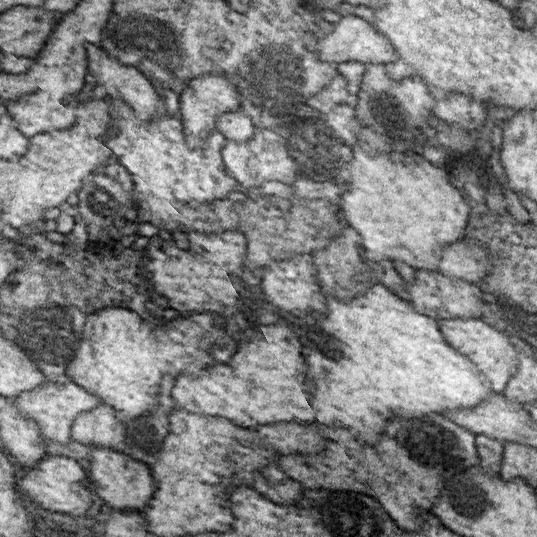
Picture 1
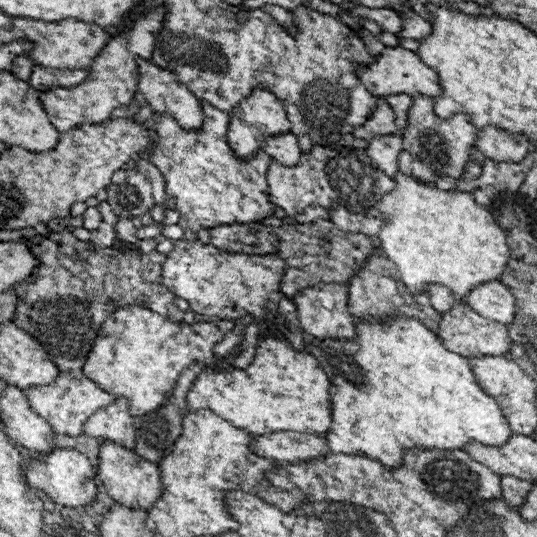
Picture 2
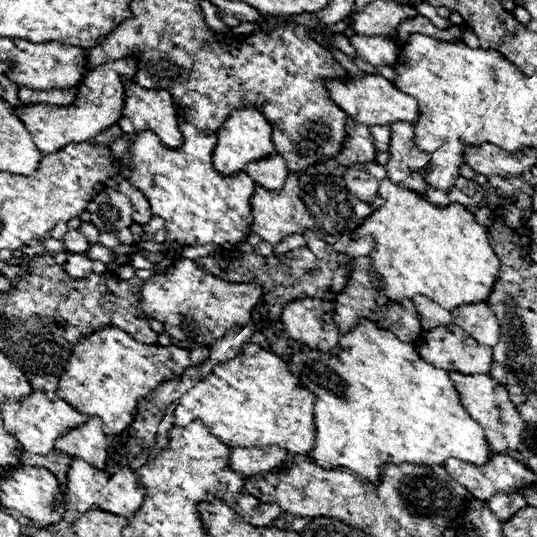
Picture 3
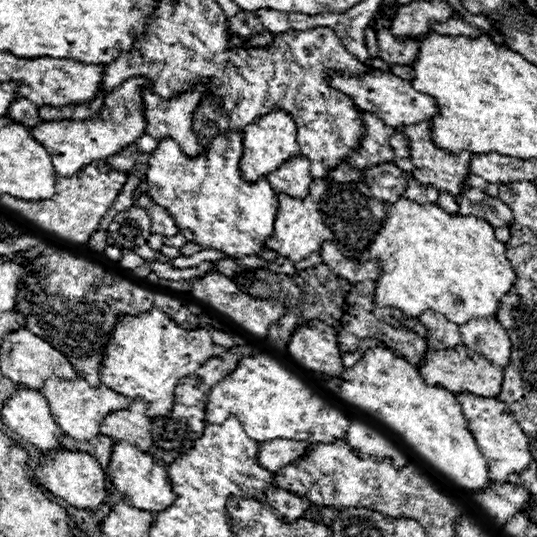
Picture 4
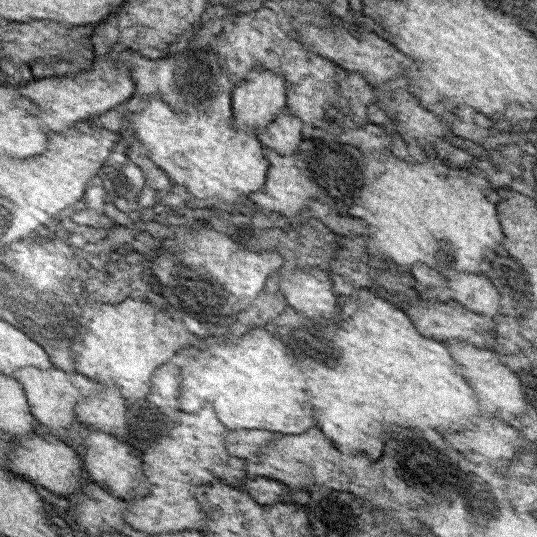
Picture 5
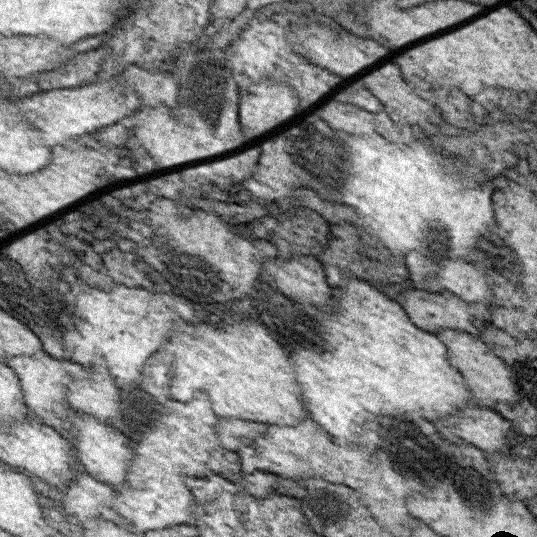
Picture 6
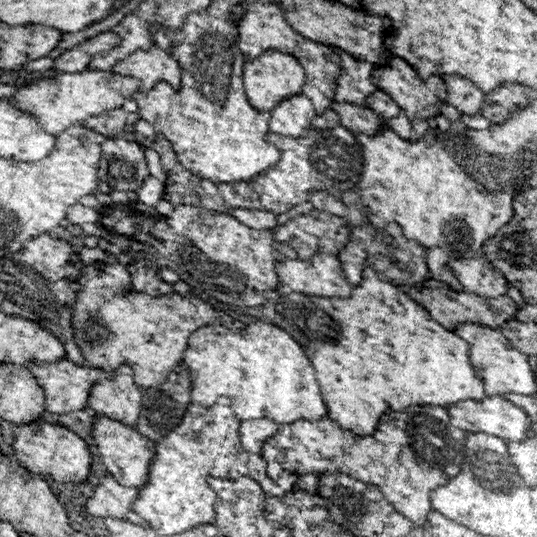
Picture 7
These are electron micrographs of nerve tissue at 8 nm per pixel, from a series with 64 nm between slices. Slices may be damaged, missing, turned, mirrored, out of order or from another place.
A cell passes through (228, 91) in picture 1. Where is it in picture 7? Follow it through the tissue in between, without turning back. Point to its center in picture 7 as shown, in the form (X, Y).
(275, 77)

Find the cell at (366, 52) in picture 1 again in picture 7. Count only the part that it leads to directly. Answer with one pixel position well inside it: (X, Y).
(329, 22)

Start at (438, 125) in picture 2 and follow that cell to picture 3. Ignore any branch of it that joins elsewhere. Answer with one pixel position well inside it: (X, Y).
(439, 163)

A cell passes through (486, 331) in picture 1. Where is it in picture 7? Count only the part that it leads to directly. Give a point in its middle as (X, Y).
(504, 370)

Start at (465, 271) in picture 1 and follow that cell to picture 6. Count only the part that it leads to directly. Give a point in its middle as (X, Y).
(460, 277)

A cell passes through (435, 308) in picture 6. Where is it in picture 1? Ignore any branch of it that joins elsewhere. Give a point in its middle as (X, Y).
(445, 297)

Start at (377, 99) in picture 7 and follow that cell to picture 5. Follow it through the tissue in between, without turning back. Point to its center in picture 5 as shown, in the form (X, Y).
(381, 117)

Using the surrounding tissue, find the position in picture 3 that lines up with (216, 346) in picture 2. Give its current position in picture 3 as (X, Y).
(194, 372)

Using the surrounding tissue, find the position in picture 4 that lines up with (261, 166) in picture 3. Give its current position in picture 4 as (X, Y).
(286, 178)

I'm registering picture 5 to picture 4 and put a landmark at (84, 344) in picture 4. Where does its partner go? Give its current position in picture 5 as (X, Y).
(60, 335)

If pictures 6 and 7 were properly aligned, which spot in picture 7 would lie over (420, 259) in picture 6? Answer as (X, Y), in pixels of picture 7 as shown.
(443, 258)

